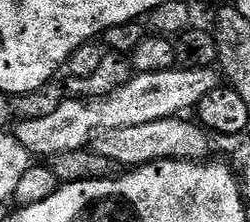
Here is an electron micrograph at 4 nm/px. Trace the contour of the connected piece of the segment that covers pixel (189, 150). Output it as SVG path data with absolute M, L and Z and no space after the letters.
M176 116L173 118L166 118L165 120L157 120L153 124L137 124L137 128L121 128L113 132L105 132L98 135L94 139L93 149L96 154L105 156L109 160L113 160L121 168L134 168L143 166L147 162L160 162L166 158L177 158L180 160L203 160L208 157L207 154L211 150L212 139L198 125L183 122L182 117Z

